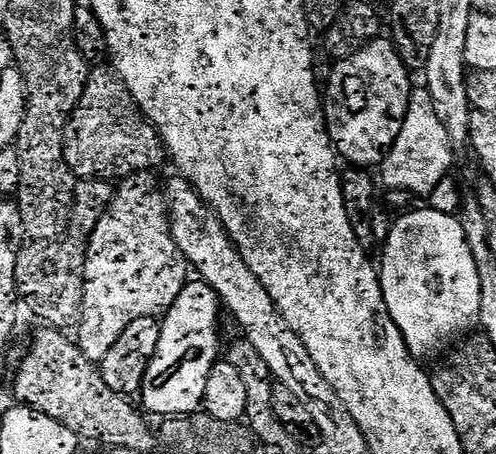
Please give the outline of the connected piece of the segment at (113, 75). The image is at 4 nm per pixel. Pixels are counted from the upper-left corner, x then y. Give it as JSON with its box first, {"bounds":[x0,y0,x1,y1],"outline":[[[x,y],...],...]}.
{"bounds":[64,68,165,180],"outline":[[[95,68],[88,73],[84,94],[64,128],[64,156],[69,168],[78,178],[122,180],[132,174],[150,171],[150,166],[161,165],[163,158],[165,162],[165,147],[158,129],[147,121],[118,73],[111,68],[99,69],[103,68]]]}

